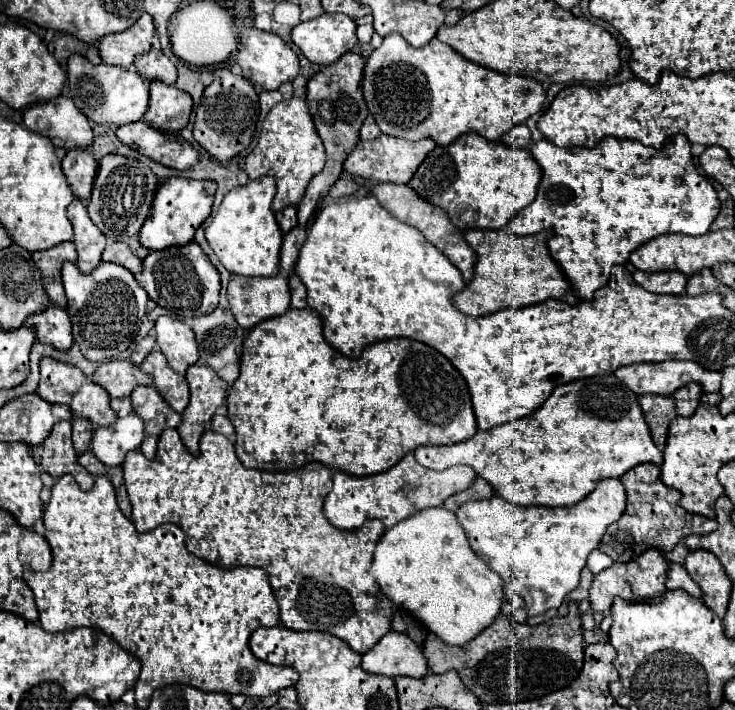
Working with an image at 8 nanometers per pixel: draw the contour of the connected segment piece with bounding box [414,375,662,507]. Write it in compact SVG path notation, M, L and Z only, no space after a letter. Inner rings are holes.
M598 375L558 385L544 401L544 405L524 419L502 423L488 431L478 431L472 439L462 443L446 447L418 447L414 451L414 457L420 465L434 471L442 471L454 465L468 465L476 471L476 475L492 483L496 495L502 495L518 507L570 507L582 501L590 491L594 491L600 479L622 477L626 471L642 463L662 465L662 451L654 445L644 423L638 395L632 393L614 375Z

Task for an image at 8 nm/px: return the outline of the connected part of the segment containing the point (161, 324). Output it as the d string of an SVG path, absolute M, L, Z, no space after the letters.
M164 315L156 319L154 331L156 331L156 343L160 351L166 355L168 365L176 373L184 375L186 369L198 361L198 347L190 327L186 327L182 321Z

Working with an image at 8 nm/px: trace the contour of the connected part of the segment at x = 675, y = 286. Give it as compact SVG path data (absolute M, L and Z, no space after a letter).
M634 271L634 281L646 291L660 295L678 295L686 287L686 275L678 271L662 271L662 273Z

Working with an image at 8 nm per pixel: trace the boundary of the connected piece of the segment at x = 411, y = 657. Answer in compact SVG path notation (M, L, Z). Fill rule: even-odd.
M390 631L362 655L362 669L388 677L424 677L428 673L428 663L422 649L408 635Z

